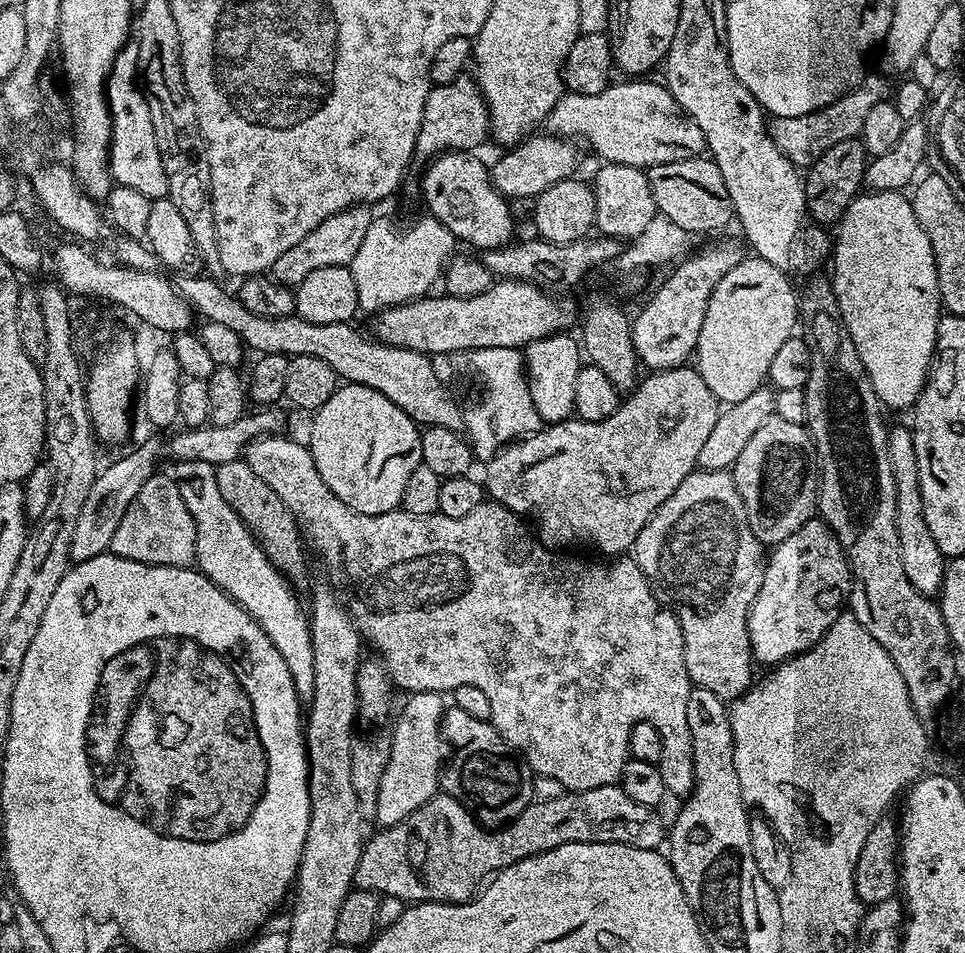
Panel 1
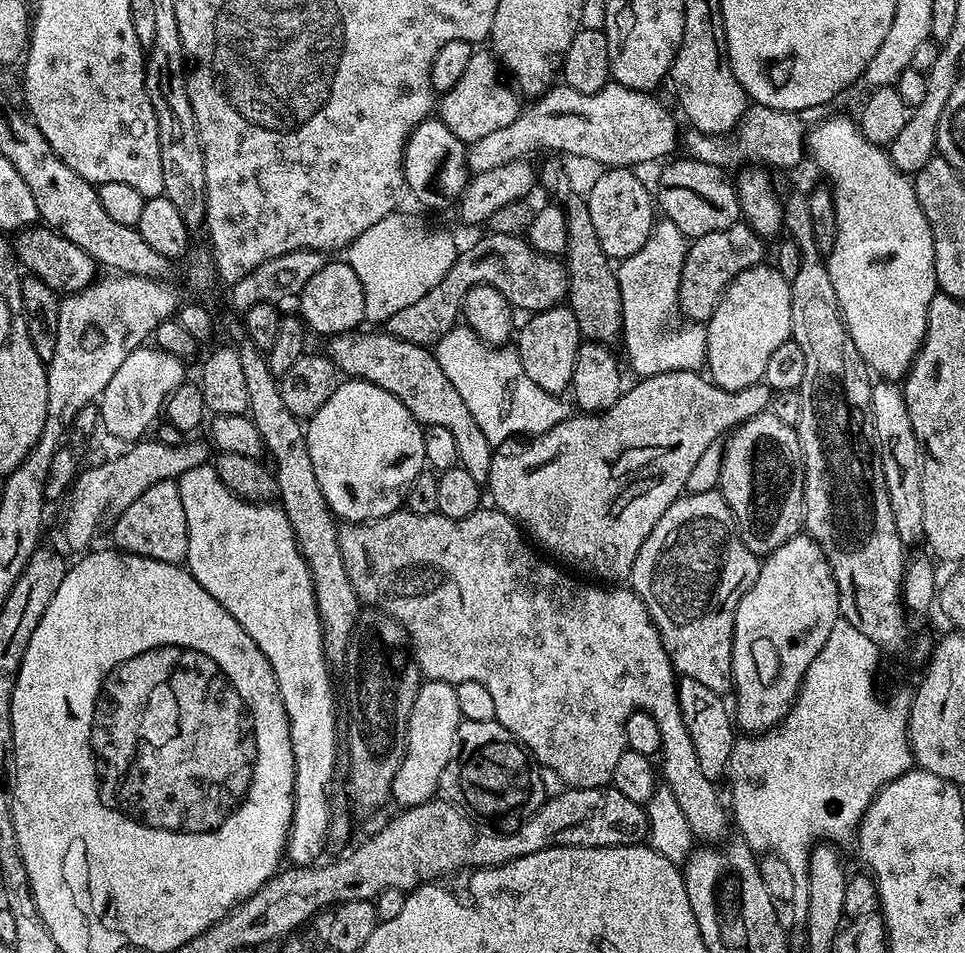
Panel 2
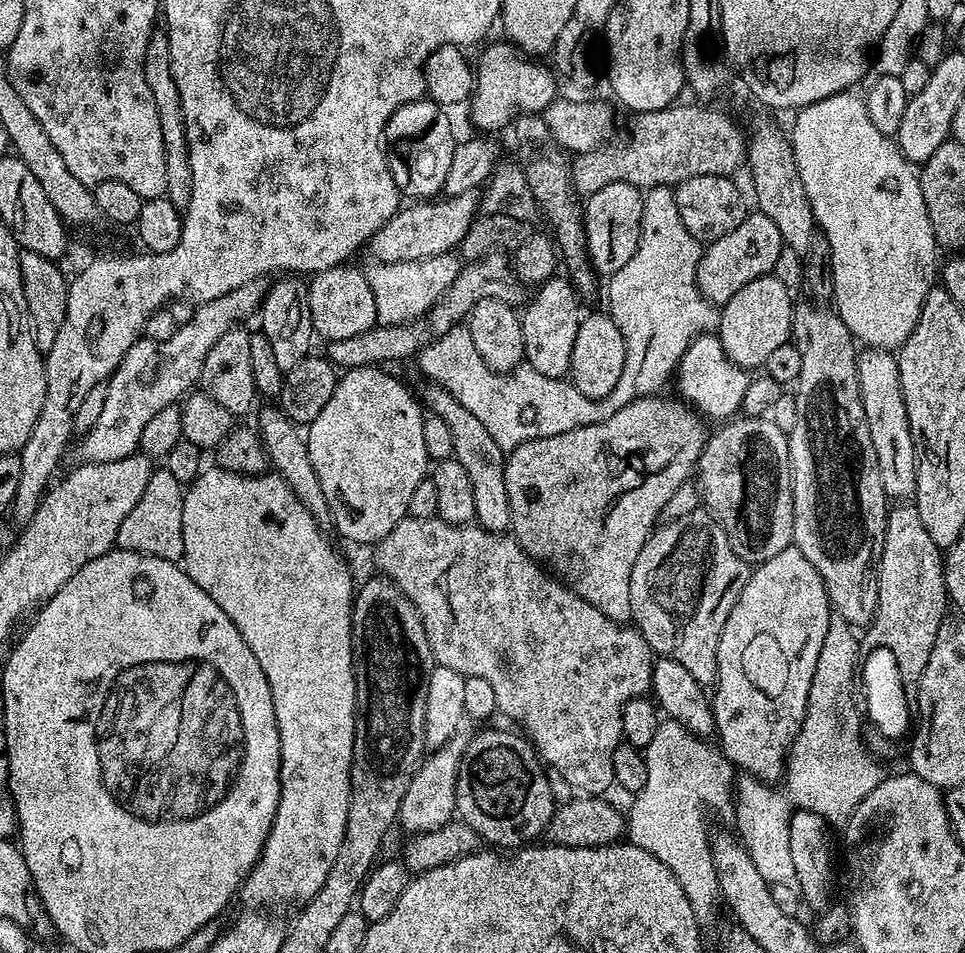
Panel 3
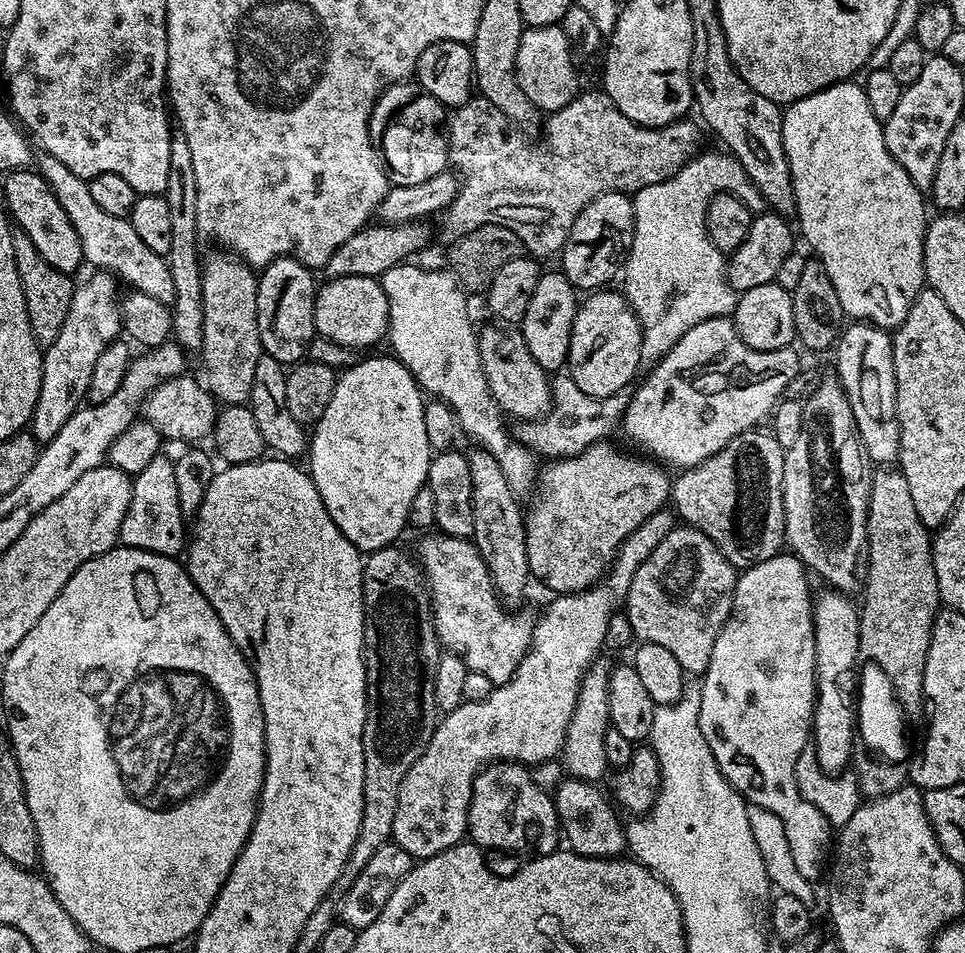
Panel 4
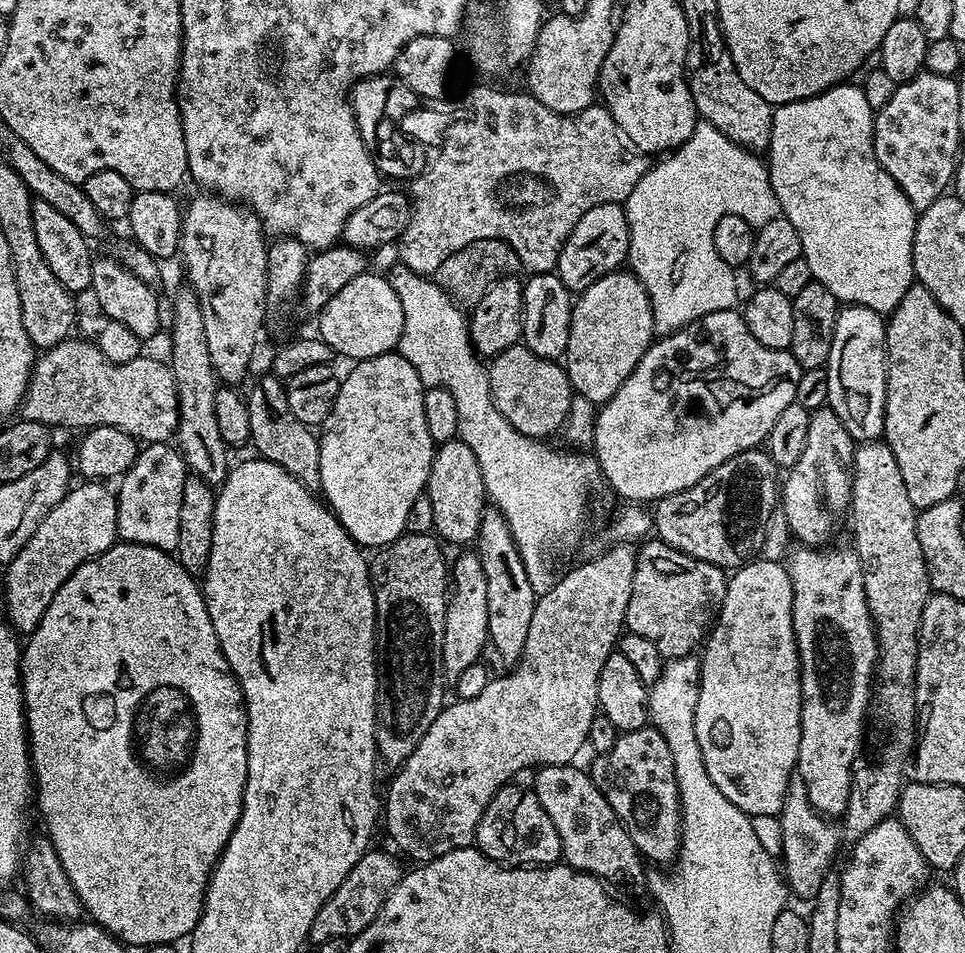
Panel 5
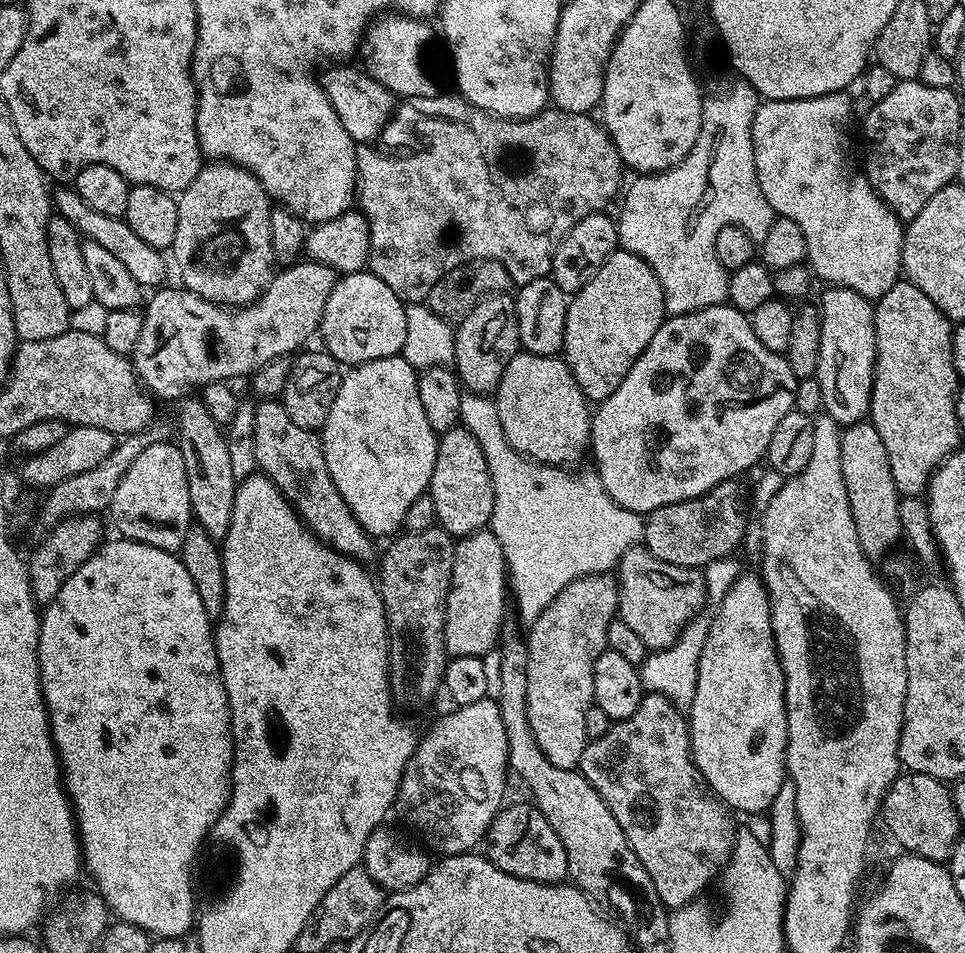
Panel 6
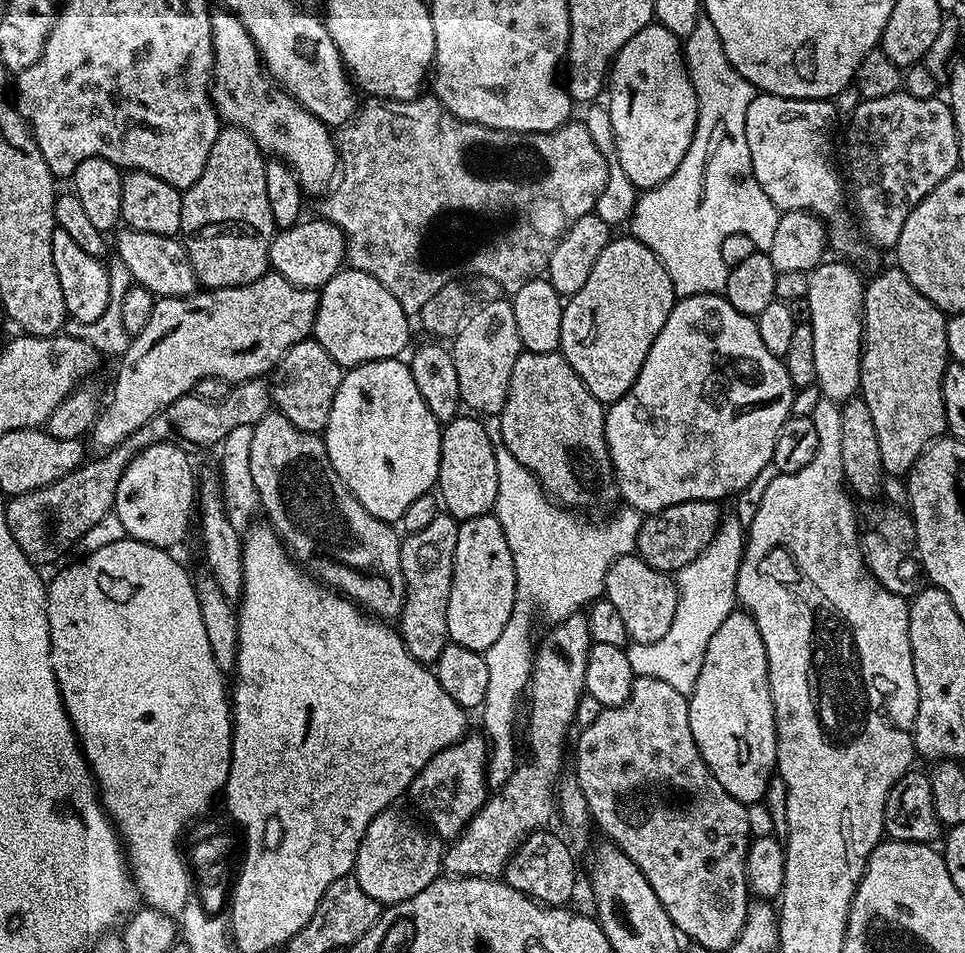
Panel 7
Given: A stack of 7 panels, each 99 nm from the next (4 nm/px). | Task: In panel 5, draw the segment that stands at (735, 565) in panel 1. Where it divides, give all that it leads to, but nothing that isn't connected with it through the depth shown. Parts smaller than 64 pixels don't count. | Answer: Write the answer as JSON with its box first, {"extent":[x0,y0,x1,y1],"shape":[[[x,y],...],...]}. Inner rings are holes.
{"extent":[626,538,727,660],"shape":[[[659,538],[649,539],[638,548],[630,606],[626,610],[627,631],[650,638],[668,660],[693,655],[705,643],[720,614],[727,585],[725,569],[674,550]]]}

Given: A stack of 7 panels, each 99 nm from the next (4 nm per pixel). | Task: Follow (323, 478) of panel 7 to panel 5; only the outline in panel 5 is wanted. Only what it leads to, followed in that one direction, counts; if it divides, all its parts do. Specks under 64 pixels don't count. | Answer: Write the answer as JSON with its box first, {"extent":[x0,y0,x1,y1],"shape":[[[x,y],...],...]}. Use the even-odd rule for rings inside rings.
{"extent":[246,374,320,489],"shape":[[[267,374],[247,393],[246,399],[250,410],[251,447],[256,447],[263,459],[282,466],[282,470],[286,470],[298,482],[315,489],[320,483],[320,441],[309,425],[294,418],[285,381]]]}

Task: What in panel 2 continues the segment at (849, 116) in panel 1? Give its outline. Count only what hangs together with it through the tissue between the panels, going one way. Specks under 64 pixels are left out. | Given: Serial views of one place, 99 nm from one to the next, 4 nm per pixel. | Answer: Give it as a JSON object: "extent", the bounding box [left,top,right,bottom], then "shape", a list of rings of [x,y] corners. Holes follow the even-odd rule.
{"extent":[682,102,822,168],"shape":[[[752,102],[749,103],[744,117],[731,133],[732,141],[729,142],[728,148],[724,145],[726,142],[724,136],[708,136],[705,132],[695,130],[688,130],[685,136],[683,133],[682,148],[688,151],[685,153],[690,154],[691,159],[701,160],[719,168],[727,165],[728,156],[734,163],[741,163],[740,165],[768,166],[764,164],[773,164],[776,168],[796,168],[803,156],[805,159],[810,126],[821,123],[821,120],[822,112],[818,108],[807,108],[805,112],[787,112]]]}

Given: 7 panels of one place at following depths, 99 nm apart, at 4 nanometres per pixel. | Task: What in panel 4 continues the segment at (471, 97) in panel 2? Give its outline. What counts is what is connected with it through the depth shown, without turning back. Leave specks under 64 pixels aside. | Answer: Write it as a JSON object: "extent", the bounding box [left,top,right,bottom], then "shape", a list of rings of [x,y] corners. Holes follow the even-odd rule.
{"extent":[516,26,582,114],"shape":[[[559,26],[525,27],[516,51],[516,77],[530,102],[534,102],[541,113],[551,114],[562,110],[578,95],[582,85],[576,77],[576,67],[578,64],[570,50],[570,42]]]}

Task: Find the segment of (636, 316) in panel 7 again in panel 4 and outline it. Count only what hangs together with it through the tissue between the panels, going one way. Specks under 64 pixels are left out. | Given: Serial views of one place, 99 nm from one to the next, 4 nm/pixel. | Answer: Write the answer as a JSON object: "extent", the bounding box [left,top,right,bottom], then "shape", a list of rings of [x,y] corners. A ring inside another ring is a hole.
{"extent":[566,290,642,400],"shape":[[[596,290],[591,293],[588,301],[581,303],[576,309],[574,326],[570,334],[570,350],[568,351],[568,363],[566,365],[567,375],[572,377],[574,386],[582,394],[590,394],[599,400],[605,400],[625,391],[637,379],[636,371],[642,368],[640,351],[642,350],[642,330],[638,318],[633,314],[628,301],[624,299],[619,291]]]}

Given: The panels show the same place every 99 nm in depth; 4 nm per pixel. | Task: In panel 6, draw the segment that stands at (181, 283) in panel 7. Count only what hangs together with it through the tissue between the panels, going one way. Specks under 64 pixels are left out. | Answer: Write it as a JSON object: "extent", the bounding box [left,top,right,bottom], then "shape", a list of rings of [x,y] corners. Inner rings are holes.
{"extent":[54,187,170,290],"shape":[[[71,187],[61,188],[64,189],[58,194],[55,193],[54,196],[55,211],[62,218],[66,218],[66,222],[70,222],[70,226],[77,228],[83,239],[98,242],[98,246],[110,250],[110,254],[114,254],[114,258],[118,258],[118,262],[122,262],[122,266],[126,266],[126,270],[130,270],[130,274],[134,274],[136,281],[145,289],[155,290],[165,283],[164,275],[167,274],[168,268],[170,272],[170,264],[161,249],[142,242],[142,238],[138,238],[138,234],[134,234],[134,230],[130,230],[130,226],[124,219],[98,214],[98,210],[86,206],[86,202]]]}

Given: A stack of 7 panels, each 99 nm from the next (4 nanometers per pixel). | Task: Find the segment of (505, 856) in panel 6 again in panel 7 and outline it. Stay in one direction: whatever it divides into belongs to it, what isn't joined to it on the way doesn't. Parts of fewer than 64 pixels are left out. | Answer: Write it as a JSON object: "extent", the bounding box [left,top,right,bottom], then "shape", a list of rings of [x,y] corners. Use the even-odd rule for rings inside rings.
{"extent":[502,831,577,906],"shape":[[[548,831],[531,832],[520,843],[520,849],[508,859],[508,865],[504,867],[502,879],[504,883],[514,886],[514,890],[526,894],[531,900],[538,900],[549,906],[564,906],[576,892],[577,857],[559,835],[556,837]]]}

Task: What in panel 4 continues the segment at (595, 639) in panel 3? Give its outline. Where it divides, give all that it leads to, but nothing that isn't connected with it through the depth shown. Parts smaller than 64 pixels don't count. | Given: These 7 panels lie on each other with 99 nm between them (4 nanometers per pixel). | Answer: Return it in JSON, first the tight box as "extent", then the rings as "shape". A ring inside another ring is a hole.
{"extent":[418,534,609,782],"shape":[[[443,534],[425,536],[418,563],[432,598],[432,617],[441,645],[451,655],[462,657],[468,671],[486,674],[492,685],[507,683],[532,647],[533,617],[515,616],[503,608],[486,562],[471,539]],[[593,663],[584,673],[580,684],[580,694],[576,699],[576,709],[572,712],[572,721],[568,727],[568,736],[564,740],[562,749],[562,764],[569,777],[589,782],[600,782],[604,772],[609,771],[606,762],[606,734],[609,730],[608,722],[608,677],[609,665]]]}

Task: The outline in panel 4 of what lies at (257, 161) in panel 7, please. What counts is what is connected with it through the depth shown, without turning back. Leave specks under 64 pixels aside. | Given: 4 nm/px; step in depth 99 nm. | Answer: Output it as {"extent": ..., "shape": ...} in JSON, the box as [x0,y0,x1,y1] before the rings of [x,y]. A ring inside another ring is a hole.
{"extent":[199,250,262,405],"shape":[[[216,250],[202,264],[204,299],[204,337],[199,351],[204,352],[206,387],[221,405],[248,404],[254,386],[254,366],[262,355],[258,338],[257,273],[239,256]]]}

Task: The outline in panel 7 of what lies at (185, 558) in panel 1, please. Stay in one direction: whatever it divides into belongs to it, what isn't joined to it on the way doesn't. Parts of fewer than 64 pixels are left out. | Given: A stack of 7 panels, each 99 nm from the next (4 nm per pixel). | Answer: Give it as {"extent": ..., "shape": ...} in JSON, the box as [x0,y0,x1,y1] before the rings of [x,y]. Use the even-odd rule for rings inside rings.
{"extent":[114,444,198,550],"shape":[[[154,444],[126,466],[126,474],[118,482],[114,509],[114,520],[124,527],[125,537],[165,550],[175,549],[175,544],[183,542],[198,496],[198,476],[195,471],[192,473],[188,456],[191,455],[177,444]]]}

